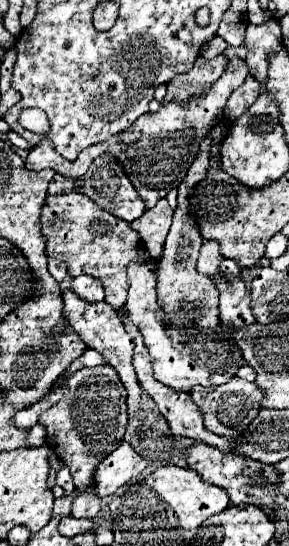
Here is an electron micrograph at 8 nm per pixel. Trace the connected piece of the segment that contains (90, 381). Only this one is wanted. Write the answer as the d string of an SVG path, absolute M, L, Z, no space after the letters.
M98 365L90 369L80 369L70 375L64 383L64 397L60 403L50 407L40 415L40 423L46 427L46 445L56 451L60 461L70 469L76 491L56 499L53 514L66 517L70 515L72 503L78 493L92 491L92 471L96 463L110 455L114 447L122 441L128 425L128 409L126 409L126 389L120 383L120 377L112 367Z

